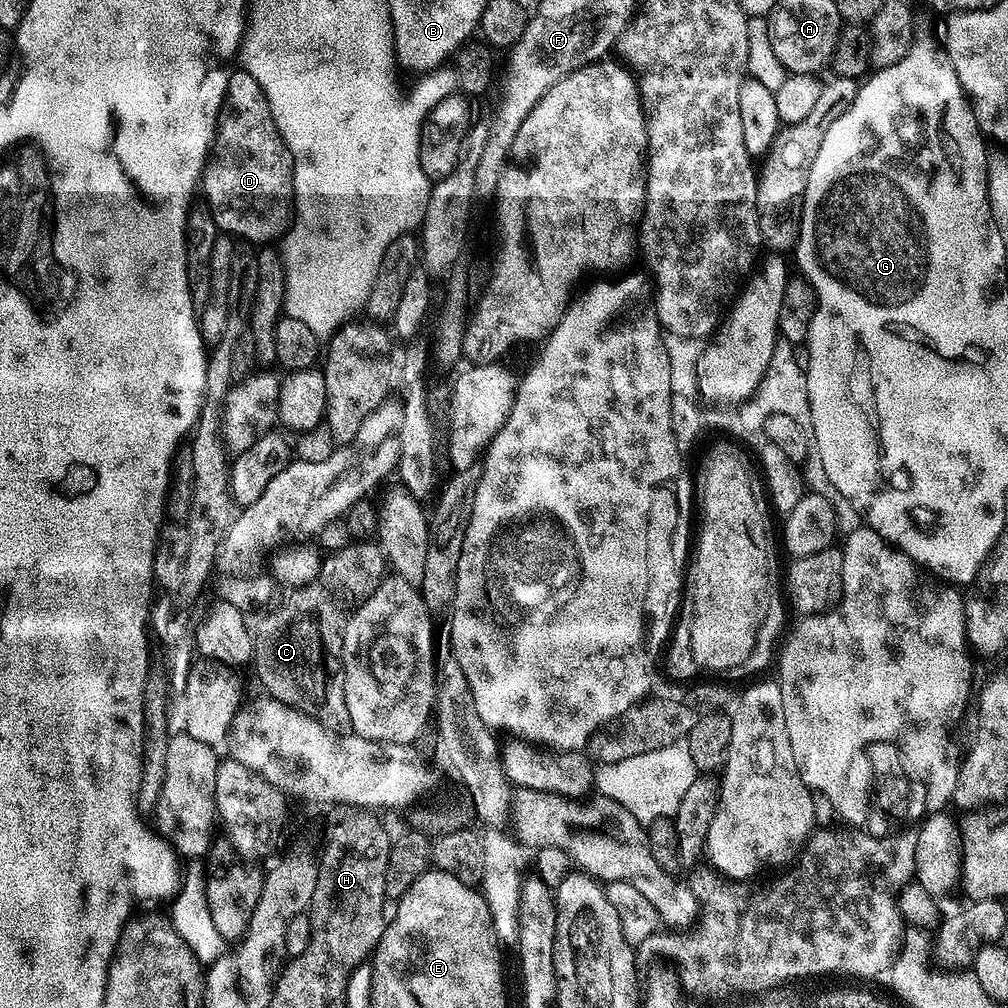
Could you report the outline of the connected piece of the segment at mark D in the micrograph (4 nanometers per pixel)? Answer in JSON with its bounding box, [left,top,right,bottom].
[202,70,294,246]

